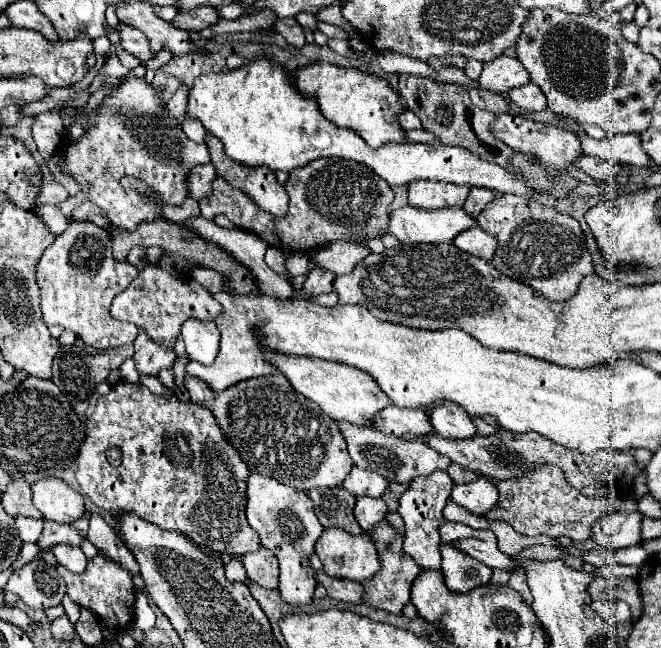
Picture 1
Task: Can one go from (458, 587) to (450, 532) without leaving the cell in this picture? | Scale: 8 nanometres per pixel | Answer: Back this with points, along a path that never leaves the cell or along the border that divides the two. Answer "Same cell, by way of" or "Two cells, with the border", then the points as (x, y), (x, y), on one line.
Two cells, with the border (442, 542), (455, 546), (460, 552), (466, 553), (469, 557), (473, 557), (473, 559), (488, 565), (492, 570)

